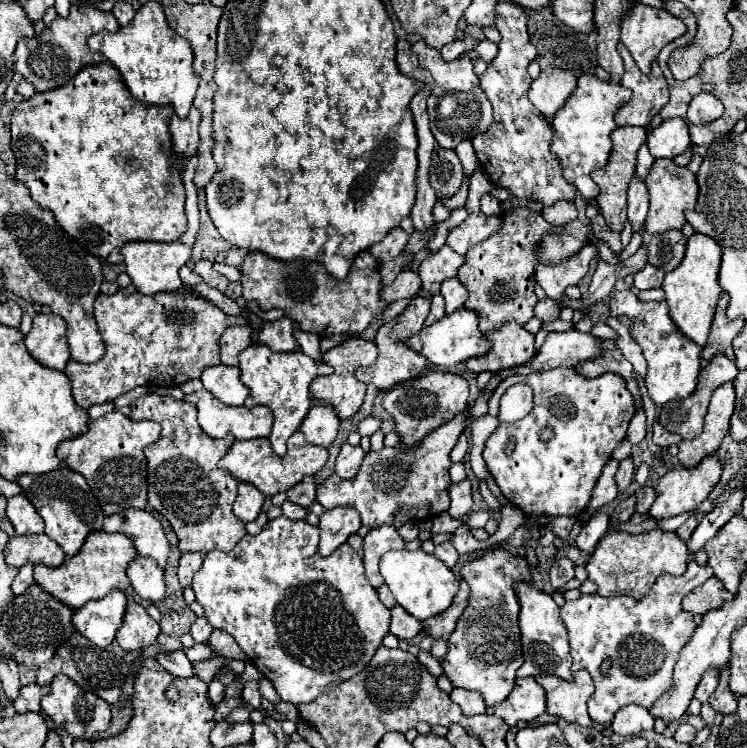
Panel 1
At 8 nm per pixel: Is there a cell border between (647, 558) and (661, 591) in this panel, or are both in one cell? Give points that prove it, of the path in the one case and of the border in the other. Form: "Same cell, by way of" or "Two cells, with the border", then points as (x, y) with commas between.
Two cells, with the border (597, 593), (605, 597), (626, 595), (636, 600), (641, 600), (648, 595), (660, 574), (673, 574), (676, 576), (685, 574), (689, 559), (692, 558)

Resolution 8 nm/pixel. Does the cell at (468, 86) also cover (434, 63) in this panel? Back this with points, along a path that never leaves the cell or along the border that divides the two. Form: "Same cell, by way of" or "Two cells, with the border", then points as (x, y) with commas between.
Same cell, by way of (450, 77)

